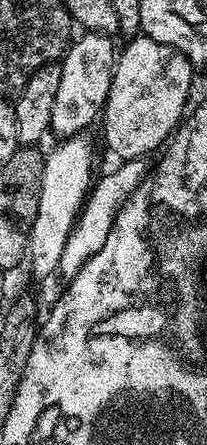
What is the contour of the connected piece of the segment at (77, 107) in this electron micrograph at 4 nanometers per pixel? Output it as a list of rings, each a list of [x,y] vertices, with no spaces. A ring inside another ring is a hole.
[[[88,32],[80,36],[82,38],[79,40],[77,38],[69,46],[59,62],[61,68],[59,92],[55,92],[55,108],[51,108],[49,128],[54,135],[57,133],[58,139],[61,140],[80,135],[96,118],[98,121],[99,115],[105,109],[105,102],[109,98],[109,89],[113,79],[114,39],[103,34]]]

